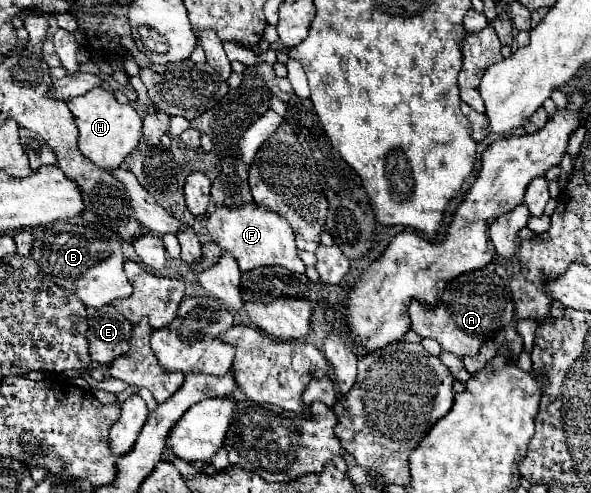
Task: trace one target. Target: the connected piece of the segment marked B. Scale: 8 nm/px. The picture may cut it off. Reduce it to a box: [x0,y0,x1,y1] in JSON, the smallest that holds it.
[32,222,132,308]

